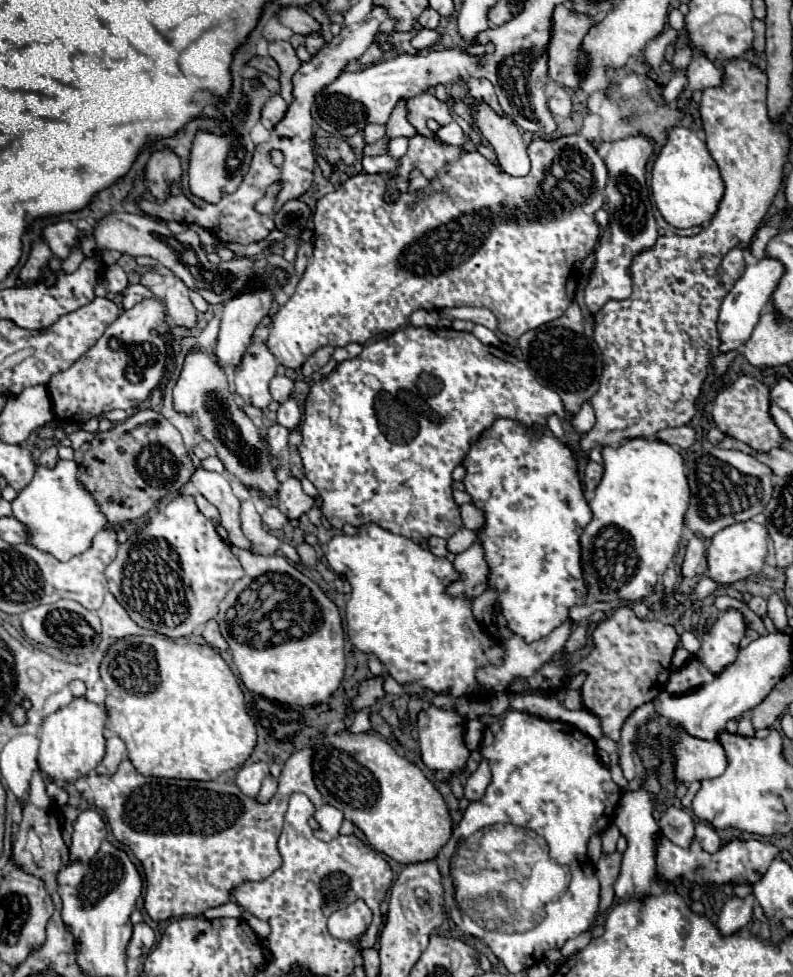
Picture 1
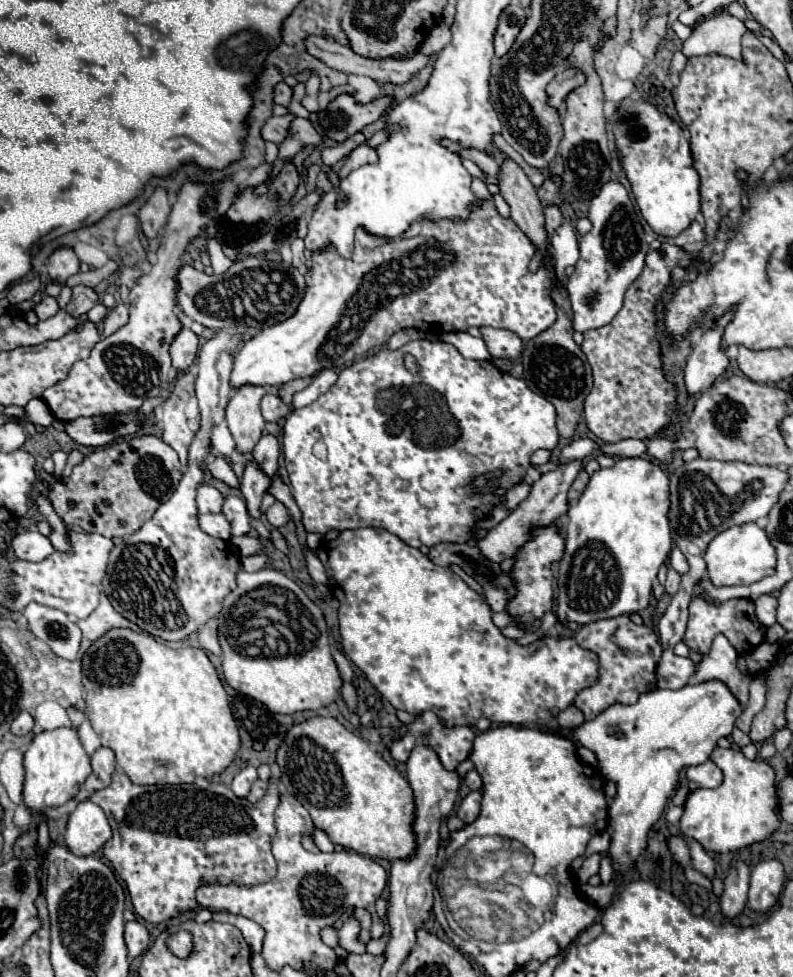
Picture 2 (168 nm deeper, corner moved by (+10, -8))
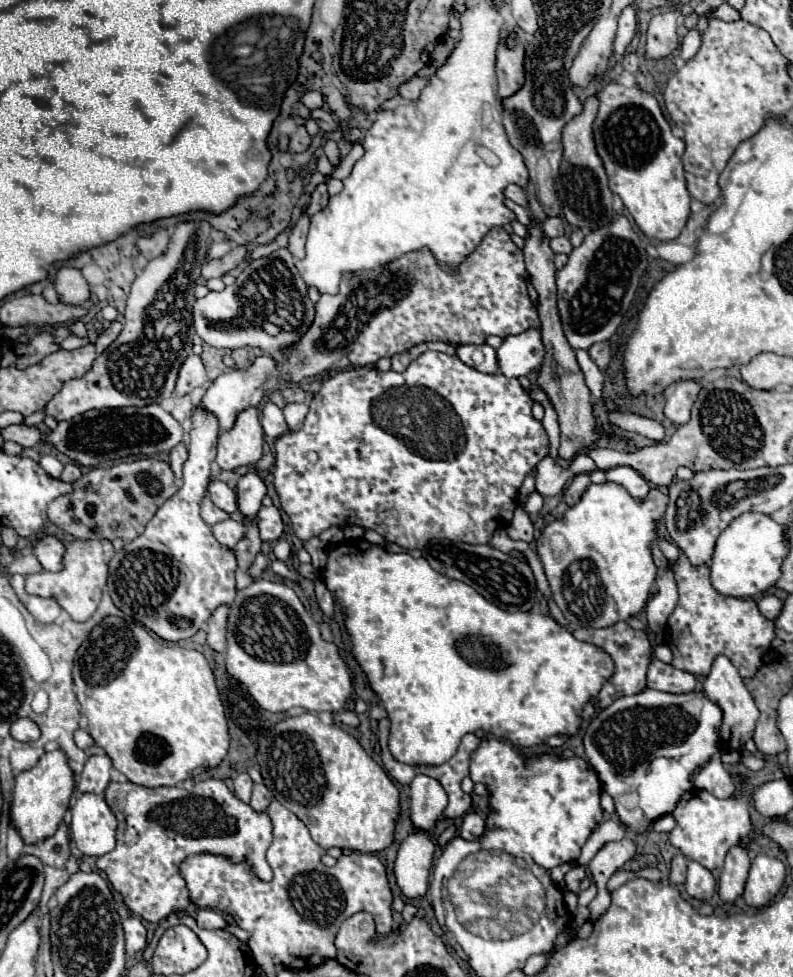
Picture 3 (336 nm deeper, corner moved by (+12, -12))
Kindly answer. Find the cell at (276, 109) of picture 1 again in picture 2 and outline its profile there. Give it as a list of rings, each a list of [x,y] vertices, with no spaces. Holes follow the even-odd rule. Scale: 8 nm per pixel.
[[[286,114],[286,116],[272,116],[266,120],[266,124],[262,126],[262,138],[264,140],[270,140],[274,144],[280,144],[284,138],[286,138],[286,132],[288,132],[288,126],[292,122],[292,114]]]

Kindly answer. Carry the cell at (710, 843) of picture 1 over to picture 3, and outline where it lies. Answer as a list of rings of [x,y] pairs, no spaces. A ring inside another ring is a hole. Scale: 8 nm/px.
[[[688,862],[688,876],[684,882],[686,894],[696,898],[696,900],[704,900],[708,902],[712,898],[712,894],[716,892],[716,880],[710,874],[710,870],[706,870],[704,866],[700,866],[698,862]]]

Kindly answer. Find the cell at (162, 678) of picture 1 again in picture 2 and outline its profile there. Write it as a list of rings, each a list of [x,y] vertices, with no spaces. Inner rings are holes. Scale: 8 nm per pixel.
[[[116,628],[96,640],[82,658],[86,710],[102,746],[114,750],[120,770],[134,784],[188,784],[198,776],[222,774],[240,750],[240,734],[228,704],[228,694],[216,668],[200,648],[178,648],[128,628]]]

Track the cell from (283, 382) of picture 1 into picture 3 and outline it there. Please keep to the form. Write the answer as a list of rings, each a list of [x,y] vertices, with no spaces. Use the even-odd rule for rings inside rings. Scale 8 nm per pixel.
[[[266,402],[266,404],[264,404],[262,416],[260,416],[260,424],[262,424],[266,436],[270,436],[270,438],[274,438],[274,440],[280,438],[280,436],[288,430],[282,410],[280,410],[276,404],[272,404],[272,402]]]

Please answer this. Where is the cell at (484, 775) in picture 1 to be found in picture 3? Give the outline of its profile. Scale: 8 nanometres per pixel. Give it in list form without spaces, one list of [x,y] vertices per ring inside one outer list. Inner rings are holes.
[[[468,812],[468,814],[464,816],[462,828],[460,828],[460,836],[462,836],[464,840],[474,842],[474,840],[478,840],[478,838],[484,834],[484,828],[486,828],[484,818],[482,818],[480,814],[476,814],[476,812]]]

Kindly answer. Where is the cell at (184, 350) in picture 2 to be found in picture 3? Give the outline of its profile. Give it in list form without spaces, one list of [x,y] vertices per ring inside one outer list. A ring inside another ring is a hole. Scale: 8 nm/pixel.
[[[190,354],[184,362],[184,366],[180,368],[178,374],[178,382],[176,382],[176,396],[186,396],[192,394],[196,388],[202,388],[208,382],[208,374],[204,370],[204,364],[200,360],[200,356]]]

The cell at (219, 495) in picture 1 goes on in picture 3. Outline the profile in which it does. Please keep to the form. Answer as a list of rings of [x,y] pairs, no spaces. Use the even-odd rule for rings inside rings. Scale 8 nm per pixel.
[[[208,496],[202,500],[202,520],[204,520],[204,522],[214,524],[214,522],[222,522],[222,520],[226,520],[226,518],[228,518],[228,514],[222,512],[220,508],[216,508]]]

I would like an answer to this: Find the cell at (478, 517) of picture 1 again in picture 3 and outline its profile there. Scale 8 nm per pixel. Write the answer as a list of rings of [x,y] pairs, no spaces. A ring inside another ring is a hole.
[[[534,492],[530,498],[528,498],[528,502],[526,504],[522,504],[522,508],[532,516],[532,520],[536,520],[536,516],[538,516],[538,512],[540,512],[540,508],[542,508],[542,502],[544,498],[542,498],[542,494],[538,494],[538,492]]]

